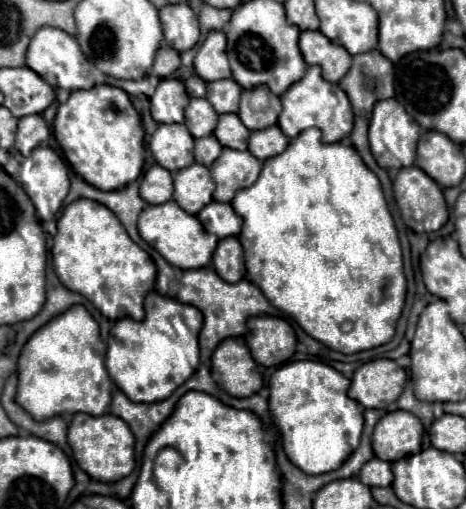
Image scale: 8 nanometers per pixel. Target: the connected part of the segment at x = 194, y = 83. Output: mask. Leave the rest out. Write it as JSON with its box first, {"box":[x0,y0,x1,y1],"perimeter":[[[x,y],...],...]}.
{"box":[185,76,205,96],"perimeter":[[[191,76],[191,78],[187,78],[185,80],[185,88],[187,88],[187,92],[189,92],[189,96],[205,96],[205,80],[201,80],[199,76]]]}

